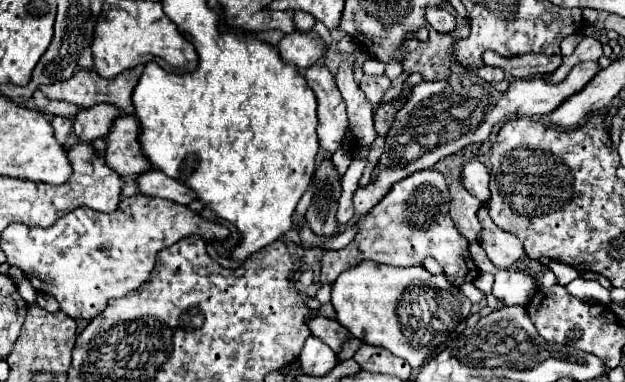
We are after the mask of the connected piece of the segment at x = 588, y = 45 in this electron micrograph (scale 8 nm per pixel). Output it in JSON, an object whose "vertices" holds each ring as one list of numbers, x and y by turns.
{"vertices":[[583,37,581,43,575,47,575,51,573,51,569,57,563,57,561,67,559,67,557,71,553,71,553,73,547,73,547,75,541,77,541,79,547,79,547,81,551,81,551,83,561,83,561,81,567,77,567,73,569,73,577,63,581,63,581,61,597,61,601,55,603,55,601,43,599,43,597,39,593,39,593,37]]}

